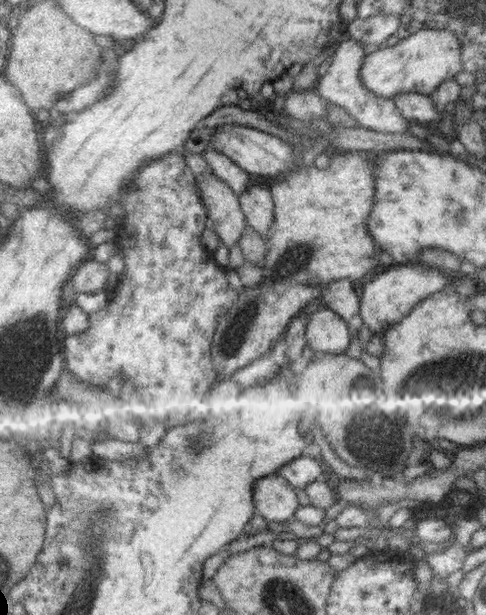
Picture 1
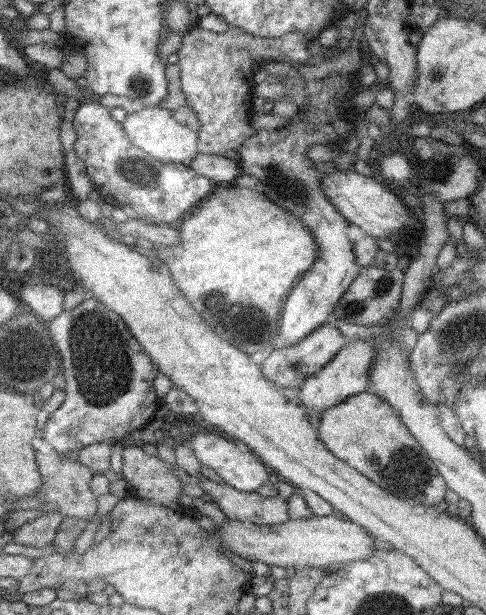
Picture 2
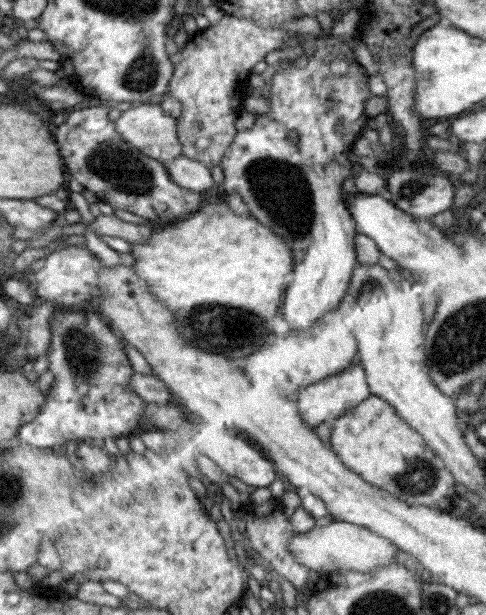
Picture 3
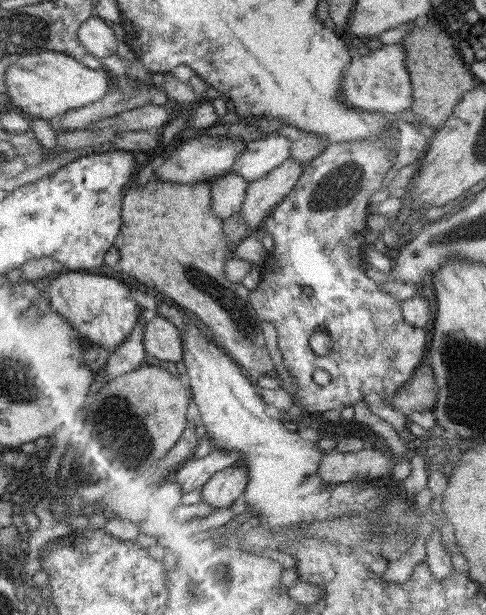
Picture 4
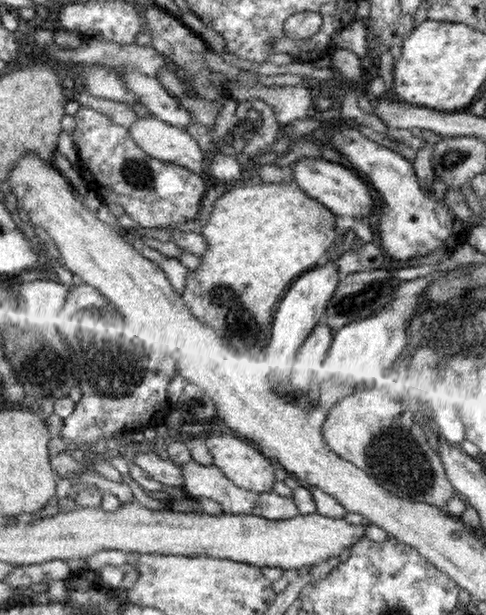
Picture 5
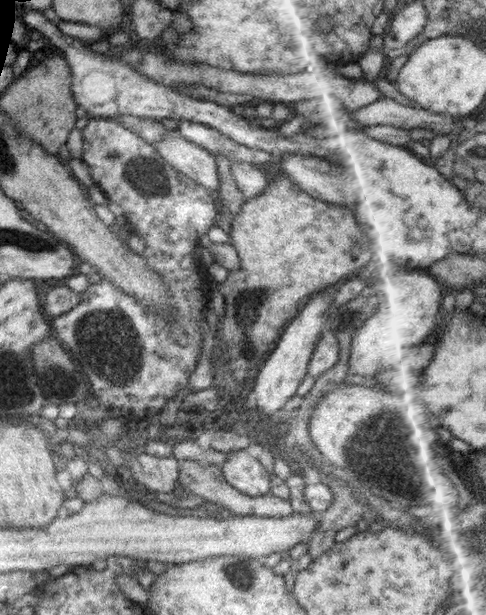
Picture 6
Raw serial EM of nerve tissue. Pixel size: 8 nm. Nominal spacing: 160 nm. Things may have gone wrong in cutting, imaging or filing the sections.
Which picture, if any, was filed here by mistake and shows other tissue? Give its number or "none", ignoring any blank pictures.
none

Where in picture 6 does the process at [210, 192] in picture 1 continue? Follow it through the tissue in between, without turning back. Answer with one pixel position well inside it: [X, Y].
[198, 164]

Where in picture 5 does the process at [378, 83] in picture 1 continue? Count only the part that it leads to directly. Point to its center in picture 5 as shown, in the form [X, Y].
[442, 64]

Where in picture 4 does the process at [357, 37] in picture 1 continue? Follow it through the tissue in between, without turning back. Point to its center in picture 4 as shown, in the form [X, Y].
[98, 39]

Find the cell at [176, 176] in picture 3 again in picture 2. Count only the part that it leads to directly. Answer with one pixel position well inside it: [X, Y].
[220, 169]

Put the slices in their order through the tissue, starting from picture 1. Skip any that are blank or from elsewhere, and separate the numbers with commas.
1, 4, 6, 5, 2, 3

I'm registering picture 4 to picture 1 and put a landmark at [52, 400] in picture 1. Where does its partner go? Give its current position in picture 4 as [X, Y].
[428, 405]

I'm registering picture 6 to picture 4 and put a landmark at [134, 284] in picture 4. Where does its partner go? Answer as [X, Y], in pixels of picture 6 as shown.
[354, 291]

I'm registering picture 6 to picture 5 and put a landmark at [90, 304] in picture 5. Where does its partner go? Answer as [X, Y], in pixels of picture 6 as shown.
[100, 305]

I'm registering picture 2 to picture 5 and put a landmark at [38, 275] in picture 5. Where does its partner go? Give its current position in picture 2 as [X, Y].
[45, 276]

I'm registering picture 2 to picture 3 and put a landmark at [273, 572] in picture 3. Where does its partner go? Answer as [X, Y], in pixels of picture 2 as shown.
[274, 569]

